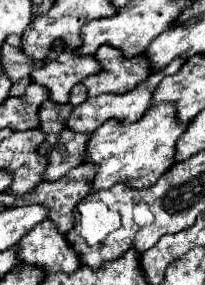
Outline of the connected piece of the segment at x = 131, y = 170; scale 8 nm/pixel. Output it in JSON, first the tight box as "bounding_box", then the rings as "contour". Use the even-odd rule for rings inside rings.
{"bounding_box":[83,104,189,192],"contour":[[[159,104],[157,108],[149,108],[141,116],[141,120],[133,124],[117,124],[117,120],[109,120],[99,126],[95,132],[91,132],[87,152],[83,156],[83,162],[97,166],[93,178],[93,192],[107,190],[117,182],[137,190],[153,186],[165,174],[165,170],[173,166],[175,144],[187,126],[189,124],[177,120],[173,104]]]}

